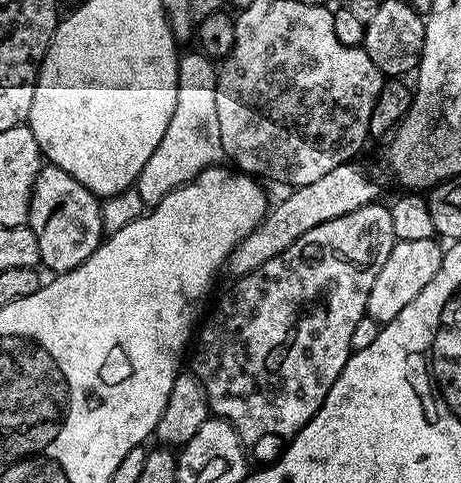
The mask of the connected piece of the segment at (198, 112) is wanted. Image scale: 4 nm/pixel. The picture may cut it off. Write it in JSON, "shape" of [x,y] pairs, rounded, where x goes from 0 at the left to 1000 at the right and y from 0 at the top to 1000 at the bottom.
{"shape":[[[416,104],[390,118],[384,128],[384,209],[380,236],[362,259],[354,294],[336,302],[336,319],[319,327],[319,344],[302,360],[293,400],[315,427],[354,418],[371,393],[395,389],[434,356],[477,342],[484,331],[479,288],[475,286],[475,228],[466,219],[473,135],[443,108]]]}

